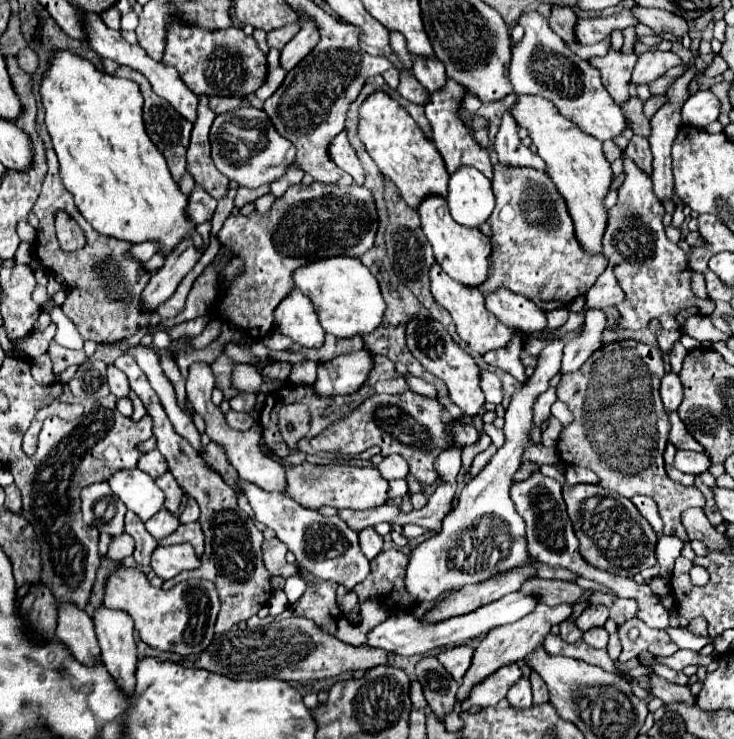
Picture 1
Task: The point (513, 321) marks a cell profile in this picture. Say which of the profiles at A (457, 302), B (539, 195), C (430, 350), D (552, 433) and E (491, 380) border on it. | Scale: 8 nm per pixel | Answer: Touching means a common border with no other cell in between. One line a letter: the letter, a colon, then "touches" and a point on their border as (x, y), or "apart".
A: touches (497, 318)
B: touches (518, 294)
C: apart
D: apart
E: apart

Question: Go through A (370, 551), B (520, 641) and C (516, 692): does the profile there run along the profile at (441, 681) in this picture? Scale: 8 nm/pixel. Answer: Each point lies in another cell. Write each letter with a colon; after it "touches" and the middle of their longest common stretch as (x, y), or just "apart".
A: apart
B: touches (456, 691)
C: apart

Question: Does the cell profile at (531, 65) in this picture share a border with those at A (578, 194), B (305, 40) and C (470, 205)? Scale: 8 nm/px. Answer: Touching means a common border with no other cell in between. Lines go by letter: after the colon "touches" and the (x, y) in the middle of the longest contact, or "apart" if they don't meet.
A: touches (563, 115)
B: apart
C: apart

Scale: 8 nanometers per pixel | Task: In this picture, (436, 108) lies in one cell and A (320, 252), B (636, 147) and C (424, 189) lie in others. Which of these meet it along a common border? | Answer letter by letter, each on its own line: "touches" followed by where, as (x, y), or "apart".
A: apart
B: apart
C: touches (441, 156)

